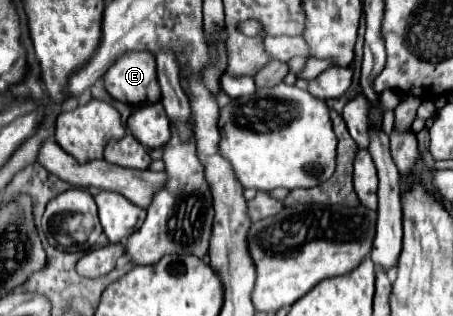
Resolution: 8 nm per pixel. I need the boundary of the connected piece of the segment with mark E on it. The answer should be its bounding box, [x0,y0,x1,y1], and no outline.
[103,51,159,105]

